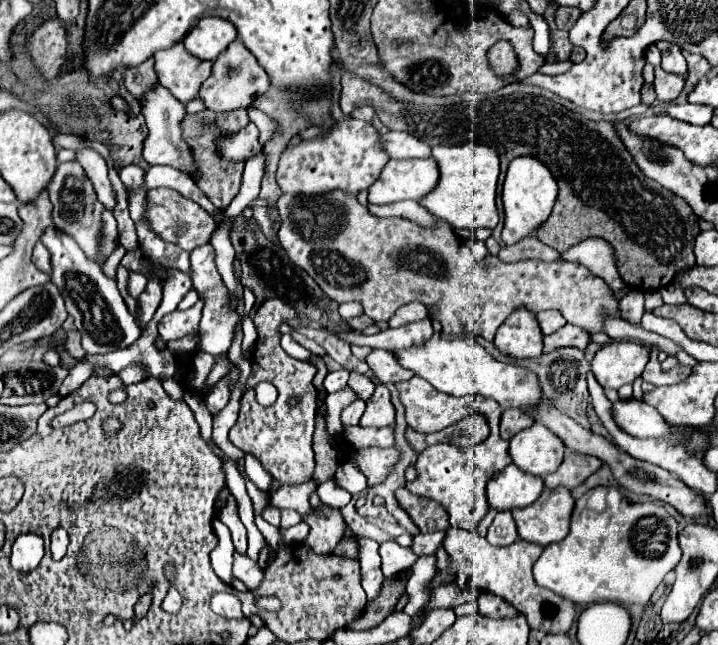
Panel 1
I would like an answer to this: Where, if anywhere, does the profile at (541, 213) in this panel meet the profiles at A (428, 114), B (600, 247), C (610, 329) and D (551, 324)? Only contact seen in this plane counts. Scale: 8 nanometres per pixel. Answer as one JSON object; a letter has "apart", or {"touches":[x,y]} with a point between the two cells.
{"A":{"touches":[551,174]},"B":"apart","C":"apart","D":"apart"}

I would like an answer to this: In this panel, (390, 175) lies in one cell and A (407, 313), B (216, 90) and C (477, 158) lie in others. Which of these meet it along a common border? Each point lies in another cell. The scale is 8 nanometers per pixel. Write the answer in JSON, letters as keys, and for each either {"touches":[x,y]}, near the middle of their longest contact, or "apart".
{"A":"apart","B":"apart","C":{"touches":[438,177]}}

